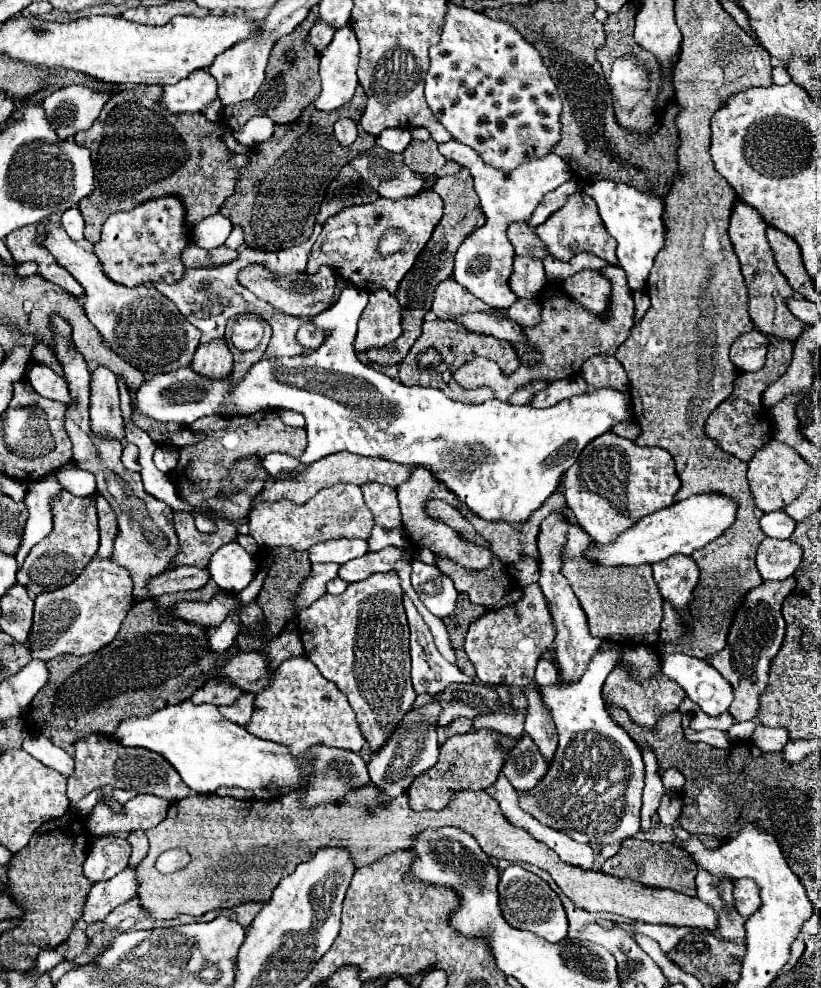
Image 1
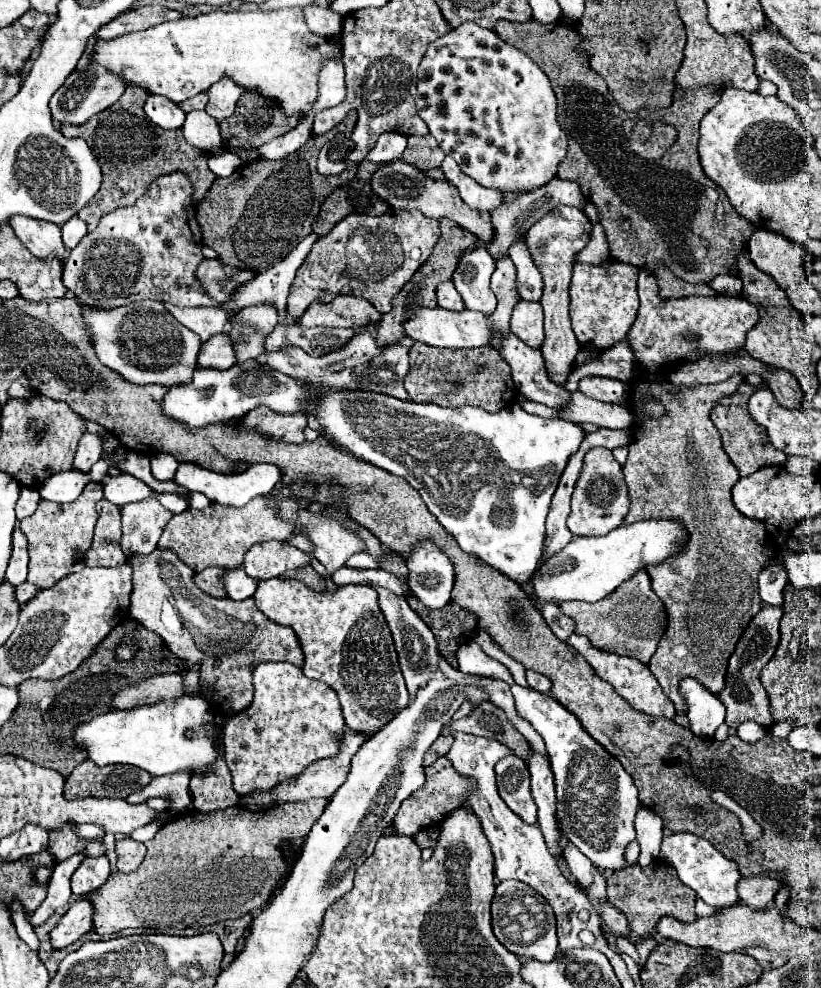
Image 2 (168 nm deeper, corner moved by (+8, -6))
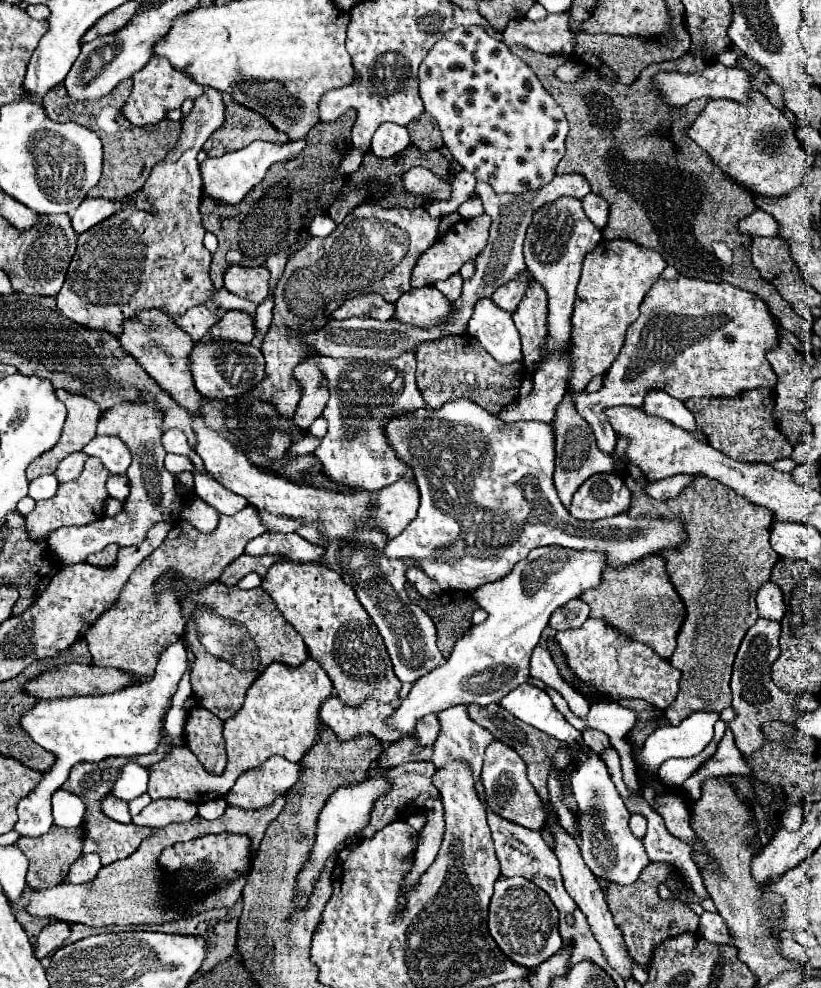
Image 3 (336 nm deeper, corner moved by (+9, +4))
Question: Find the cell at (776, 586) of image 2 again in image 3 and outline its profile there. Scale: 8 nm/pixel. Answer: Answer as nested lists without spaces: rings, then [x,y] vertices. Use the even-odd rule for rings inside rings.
[[[766,581],[758,595],[756,595],[756,603],[758,603],[758,615],[766,617],[766,619],[782,619],[786,605],[782,599],[782,591],[776,583]]]

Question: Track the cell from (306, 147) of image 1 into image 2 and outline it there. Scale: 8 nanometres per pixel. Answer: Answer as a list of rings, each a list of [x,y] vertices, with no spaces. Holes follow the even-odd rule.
[[[351,111],[335,131],[311,135],[307,145],[283,161],[251,161],[243,163],[231,177],[217,177],[205,199],[197,205],[197,221],[203,229],[203,243],[217,251],[221,263],[263,271],[287,257],[313,229],[313,221],[323,201],[339,187],[355,177],[355,169],[347,169],[337,177],[317,173],[317,155],[321,147],[337,133],[351,135],[357,113]]]

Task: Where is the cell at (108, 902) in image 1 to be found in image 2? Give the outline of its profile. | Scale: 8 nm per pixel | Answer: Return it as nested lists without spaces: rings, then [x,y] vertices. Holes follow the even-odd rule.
[[[85,897],[77,899],[69,911],[61,917],[57,927],[49,933],[53,949],[65,949],[77,939],[81,939],[85,933],[91,931],[93,927],[93,907]]]

